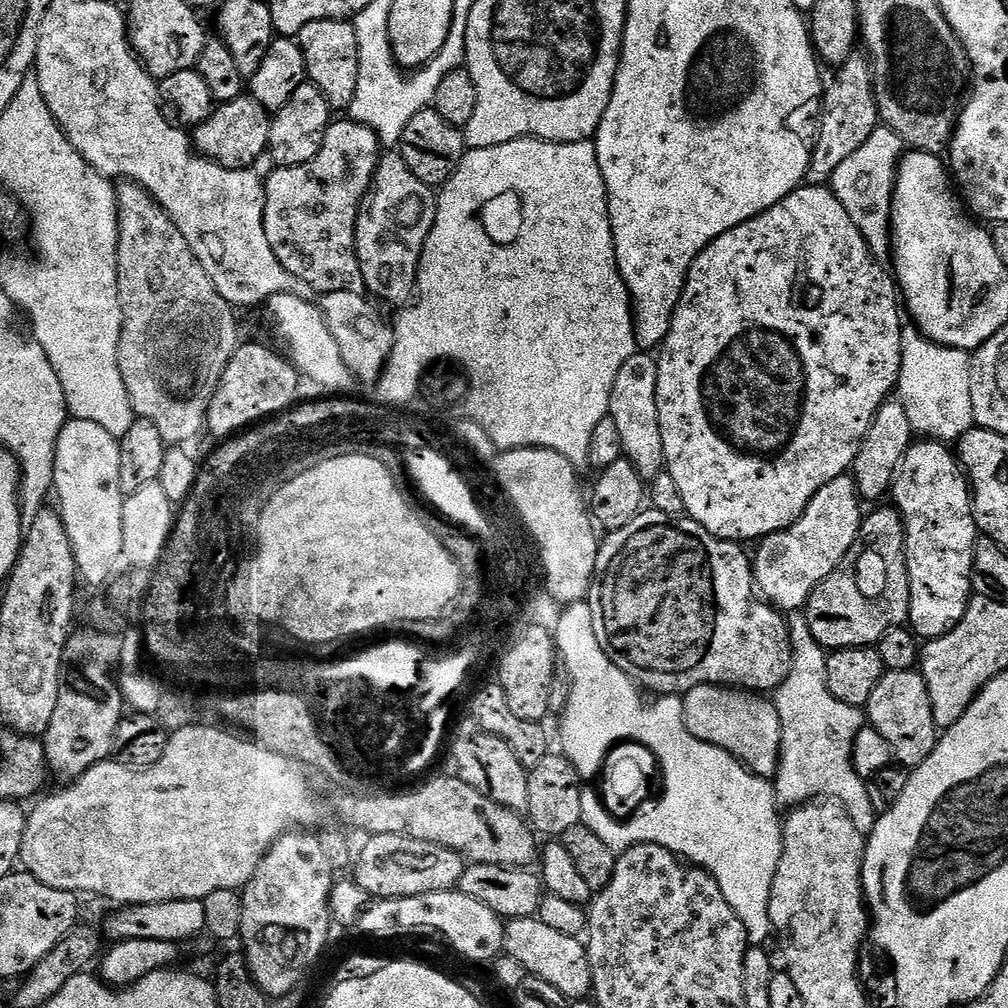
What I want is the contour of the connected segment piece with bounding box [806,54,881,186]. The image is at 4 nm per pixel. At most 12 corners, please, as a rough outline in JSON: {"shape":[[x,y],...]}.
{"shape":[[839,65],[819,105],[820,129],[806,177],[834,170],[881,123],[872,65]]}

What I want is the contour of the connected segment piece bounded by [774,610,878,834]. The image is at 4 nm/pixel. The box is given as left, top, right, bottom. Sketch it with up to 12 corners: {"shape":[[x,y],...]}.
{"shape":[[805,613],[774,693],[781,805],[827,798],[867,834],[878,813],[852,765],[865,713],[830,694]]}

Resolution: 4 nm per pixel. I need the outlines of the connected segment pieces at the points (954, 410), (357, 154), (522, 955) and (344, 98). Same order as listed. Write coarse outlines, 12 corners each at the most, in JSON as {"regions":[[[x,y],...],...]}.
{"regions":[[[904,332],[898,399],[917,437],[974,426],[963,348]],[[333,119],[264,180],[266,242],[317,293],[359,277],[355,224],[382,155]],[[536,916],[505,923],[504,952],[569,1002],[592,992],[585,941]],[[351,19],[319,20],[298,37],[307,79],[333,110],[358,83]]]}

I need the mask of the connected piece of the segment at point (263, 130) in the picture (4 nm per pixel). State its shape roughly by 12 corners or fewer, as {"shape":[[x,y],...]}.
{"shape":[[252,95],[213,107],[190,139],[226,170],[268,151],[270,113]]}

